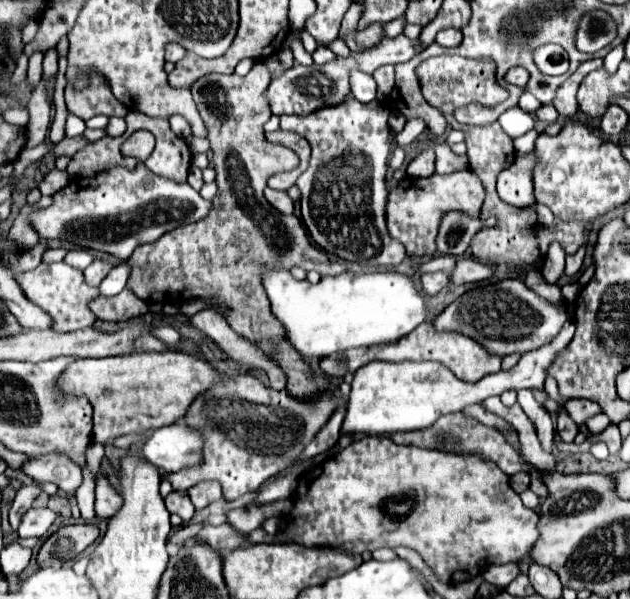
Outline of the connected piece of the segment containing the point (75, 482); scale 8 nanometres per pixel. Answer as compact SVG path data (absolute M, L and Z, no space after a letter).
M59 454L29 458L21 470L35 482L53 482L59 490L67 494L75 492L83 482L81 468L67 458L59 458Z

